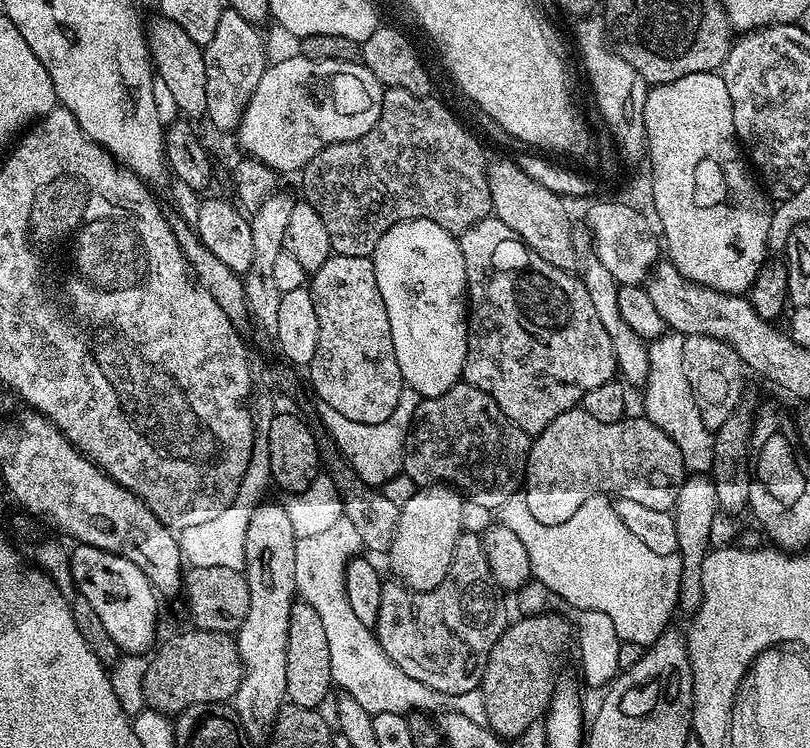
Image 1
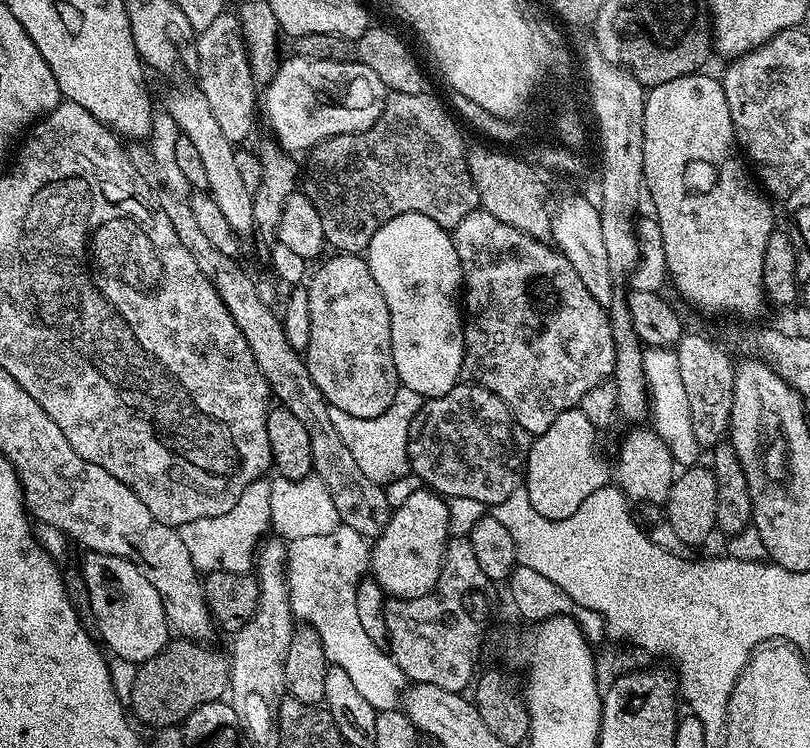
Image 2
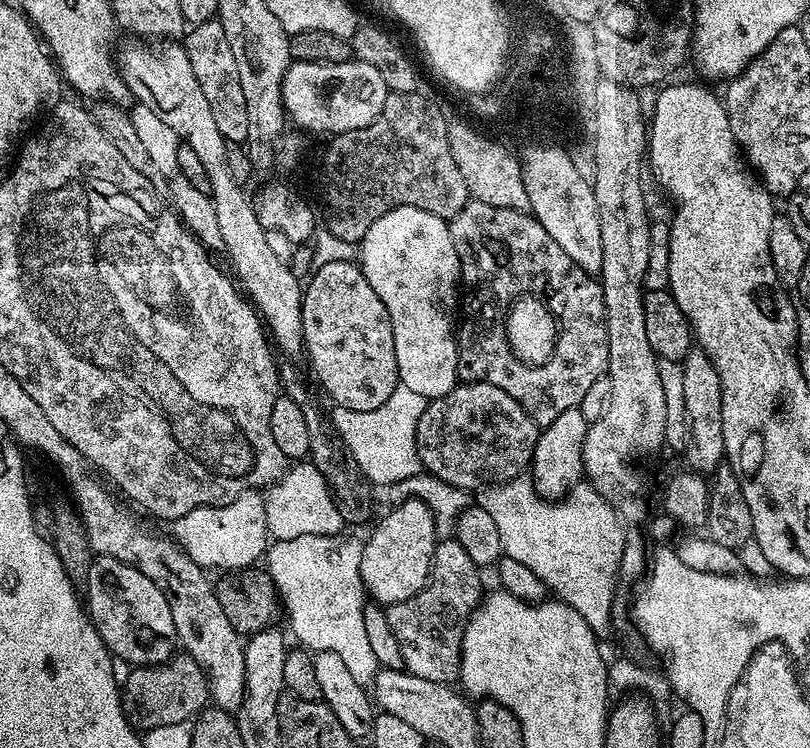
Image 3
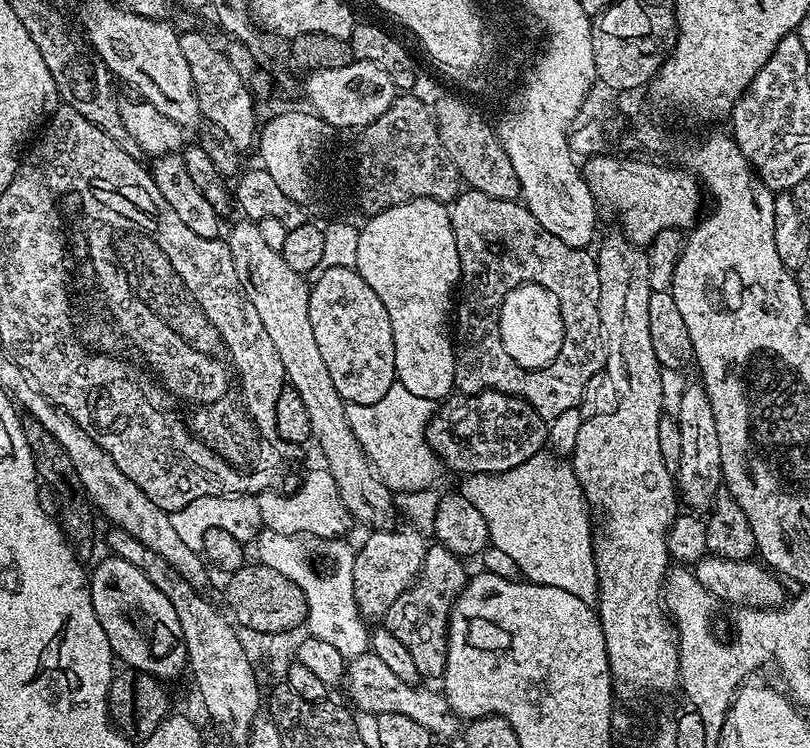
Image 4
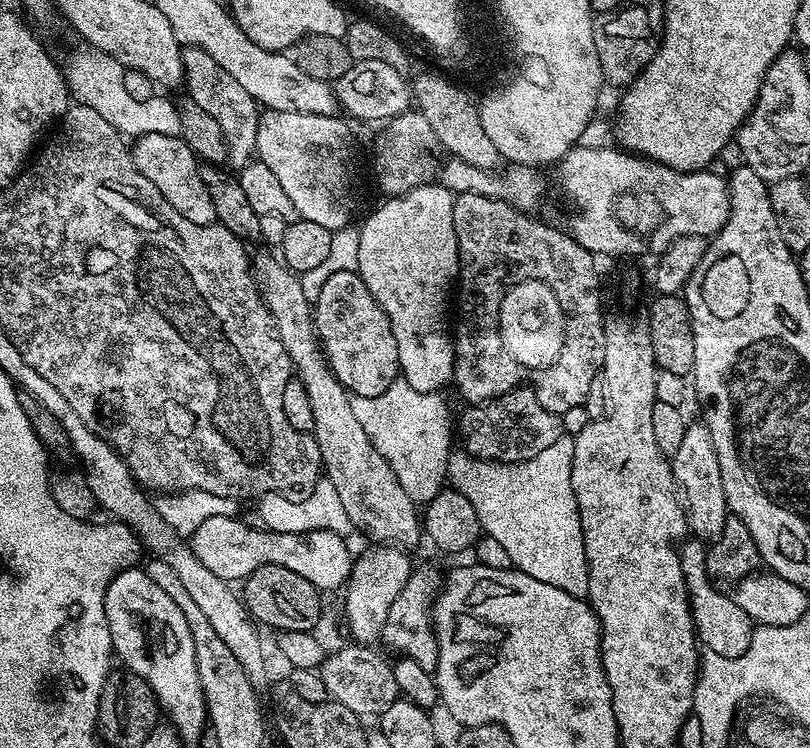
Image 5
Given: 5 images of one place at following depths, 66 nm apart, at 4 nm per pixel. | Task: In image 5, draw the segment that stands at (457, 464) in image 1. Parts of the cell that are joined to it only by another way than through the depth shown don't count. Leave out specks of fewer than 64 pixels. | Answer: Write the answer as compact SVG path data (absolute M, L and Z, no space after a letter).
M530 386L511 388L506 394L465 409L464 417L458 420L458 436L464 439L463 451L470 456L479 456L482 460L500 460L503 464L513 464L534 458L534 454L558 442L562 435L561 417L546 410Z

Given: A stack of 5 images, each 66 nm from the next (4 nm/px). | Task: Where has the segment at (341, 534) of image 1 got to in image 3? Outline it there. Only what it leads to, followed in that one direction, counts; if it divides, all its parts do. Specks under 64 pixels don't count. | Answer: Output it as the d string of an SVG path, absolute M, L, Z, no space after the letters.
M302 534L302 538L289 540L272 540L266 553L266 571L276 583L276 591L280 594L286 616L292 623L292 632L301 640L305 649L313 653L333 651L343 659L343 664L354 678L368 682L377 675L378 665L374 658L374 650L370 650L370 641L366 638L366 629L362 623L362 614L366 603L366 593L360 567L362 566L363 543L352 536L337 534L335 536L319 536L318 534Z

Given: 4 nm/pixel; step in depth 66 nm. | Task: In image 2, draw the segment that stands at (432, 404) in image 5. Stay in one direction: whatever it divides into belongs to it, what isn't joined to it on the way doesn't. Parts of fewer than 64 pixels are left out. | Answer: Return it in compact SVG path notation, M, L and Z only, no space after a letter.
M402 386L394 394L394 402L390 402L390 406L378 418L354 418L342 410L330 407L331 421L334 422L339 437L354 456L358 469L362 470L372 482L387 486L410 472L408 466L410 422L414 422L421 403L421 396L414 394L414 390Z

